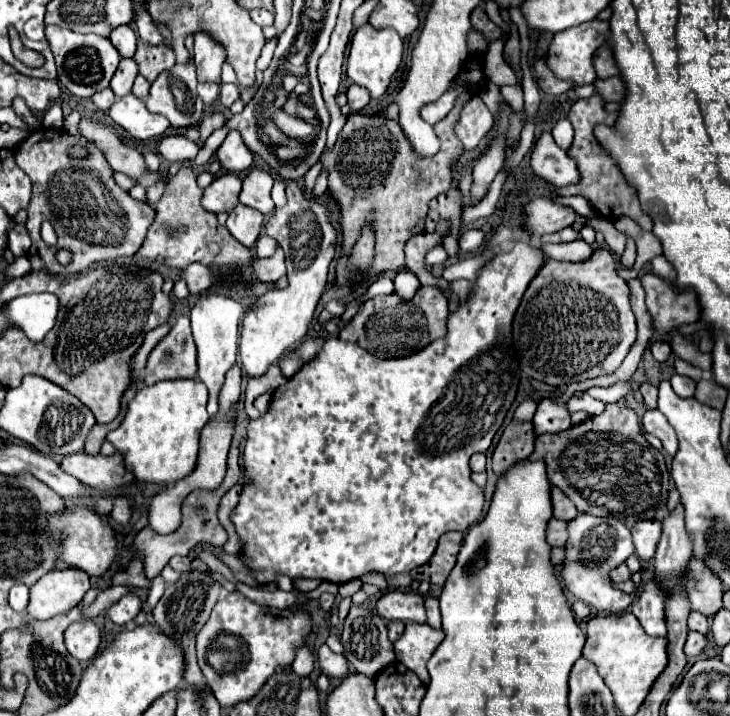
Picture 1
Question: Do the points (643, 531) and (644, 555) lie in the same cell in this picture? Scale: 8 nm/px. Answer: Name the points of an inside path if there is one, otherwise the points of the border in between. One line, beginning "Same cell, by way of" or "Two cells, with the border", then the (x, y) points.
Same cell, by way of (640, 543)

